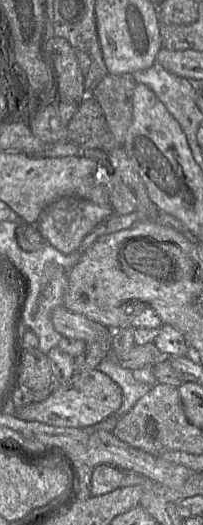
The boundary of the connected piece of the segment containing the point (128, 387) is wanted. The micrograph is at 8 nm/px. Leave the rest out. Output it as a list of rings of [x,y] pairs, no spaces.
[[[104,358],[95,368],[111,378],[122,391],[122,403],[119,409],[100,423],[91,426],[91,430],[111,432],[119,419],[127,414],[143,395],[149,392],[158,380],[151,367],[137,370],[122,368],[114,359]]]

